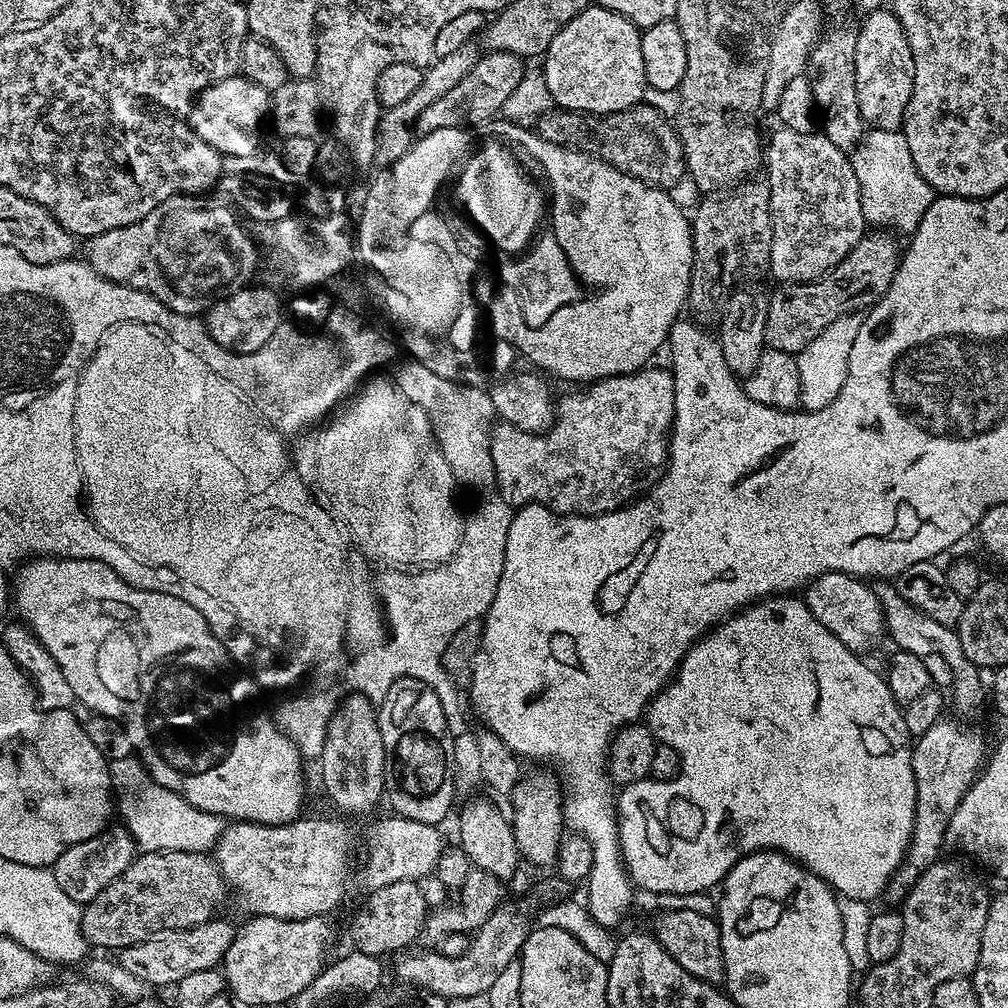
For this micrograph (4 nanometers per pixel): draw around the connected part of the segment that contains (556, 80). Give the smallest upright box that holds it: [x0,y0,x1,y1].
[542,6,648,116]

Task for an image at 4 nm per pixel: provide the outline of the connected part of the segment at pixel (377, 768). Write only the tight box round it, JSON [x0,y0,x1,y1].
[318,694,386,812]

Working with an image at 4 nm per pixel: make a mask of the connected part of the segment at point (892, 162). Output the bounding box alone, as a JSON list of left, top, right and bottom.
[850,128,934,233]

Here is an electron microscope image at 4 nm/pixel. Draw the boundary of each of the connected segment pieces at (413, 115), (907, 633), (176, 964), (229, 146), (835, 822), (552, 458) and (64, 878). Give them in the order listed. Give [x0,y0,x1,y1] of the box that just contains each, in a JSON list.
[[376,42,482,166],[875,582,986,712],[118,918,237,986],[190,74,269,156],[615,594,916,901],[491,366,674,516],[51,826,138,906]]

